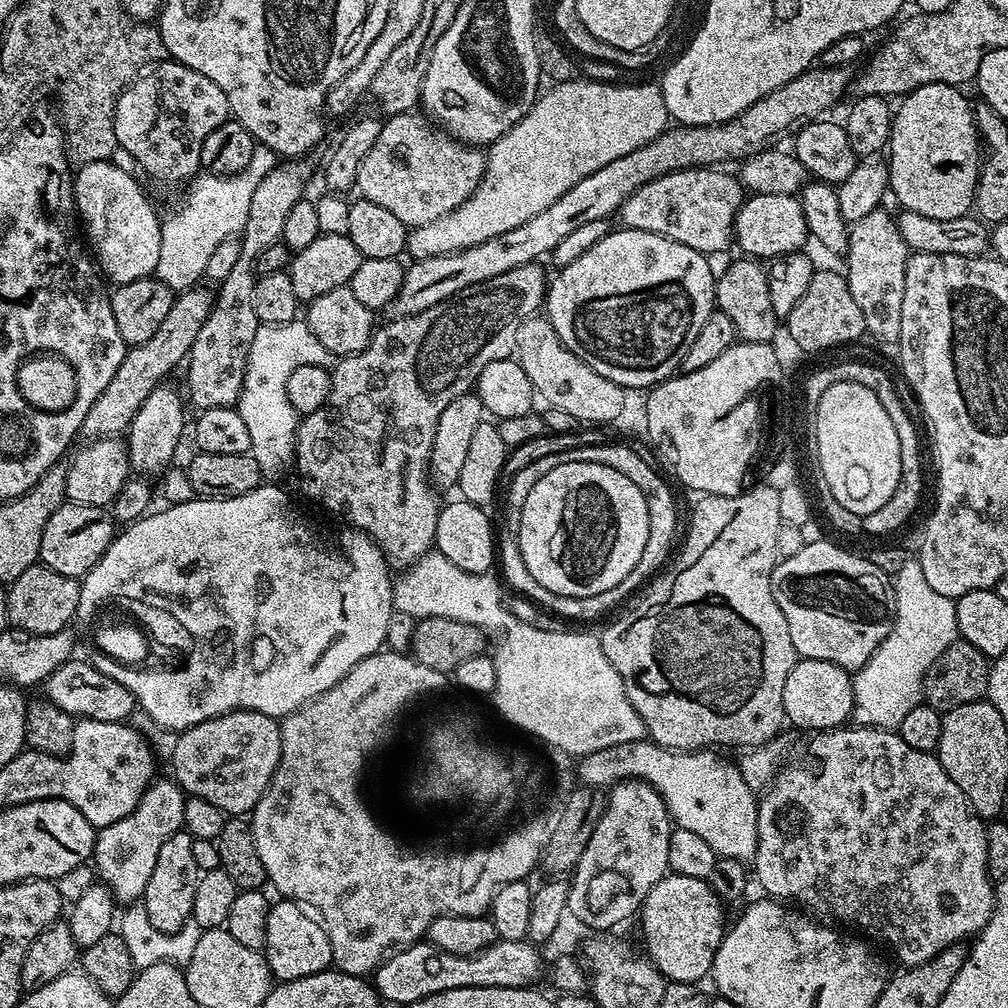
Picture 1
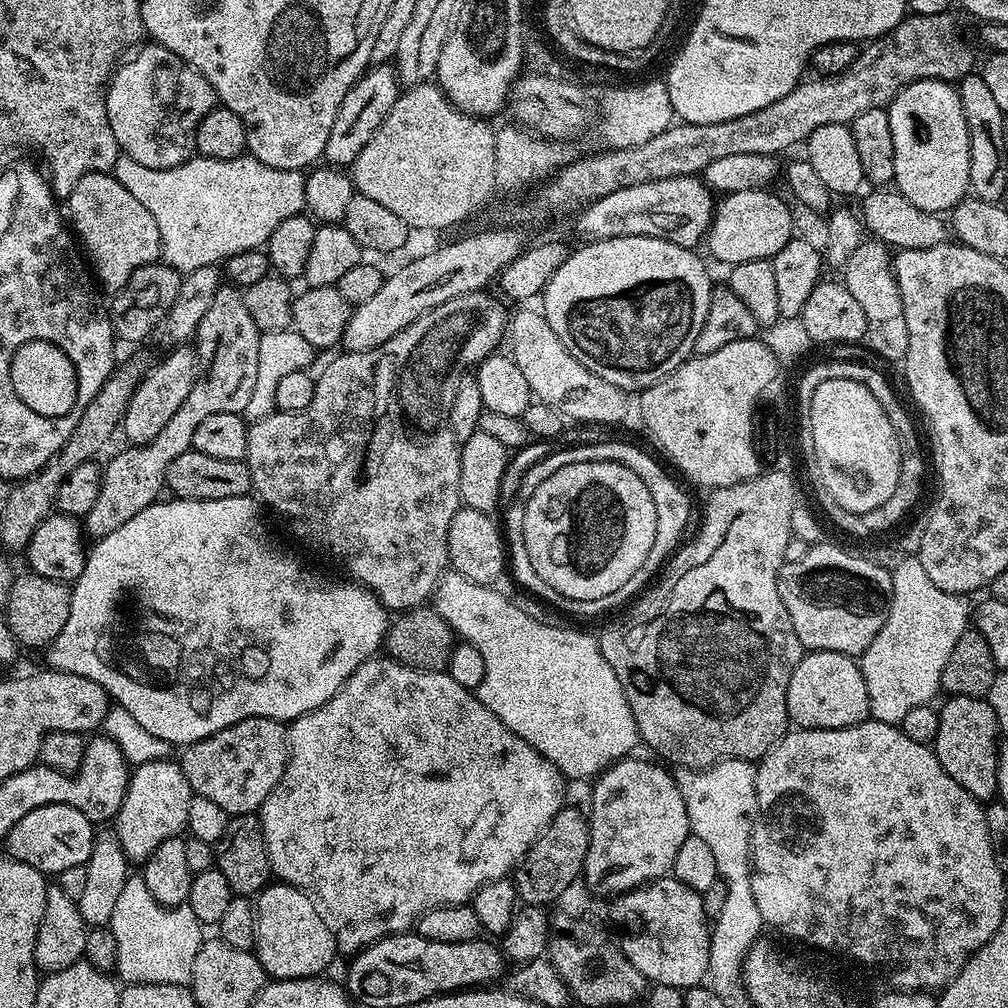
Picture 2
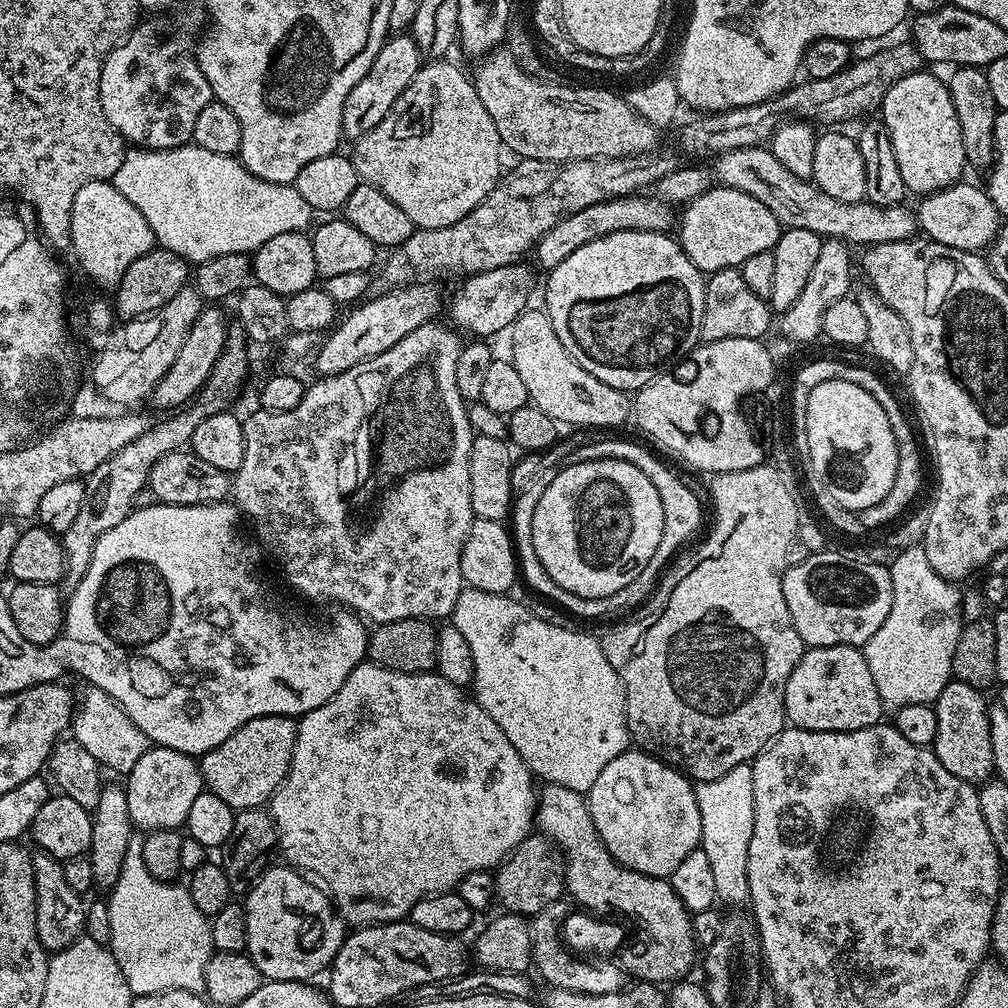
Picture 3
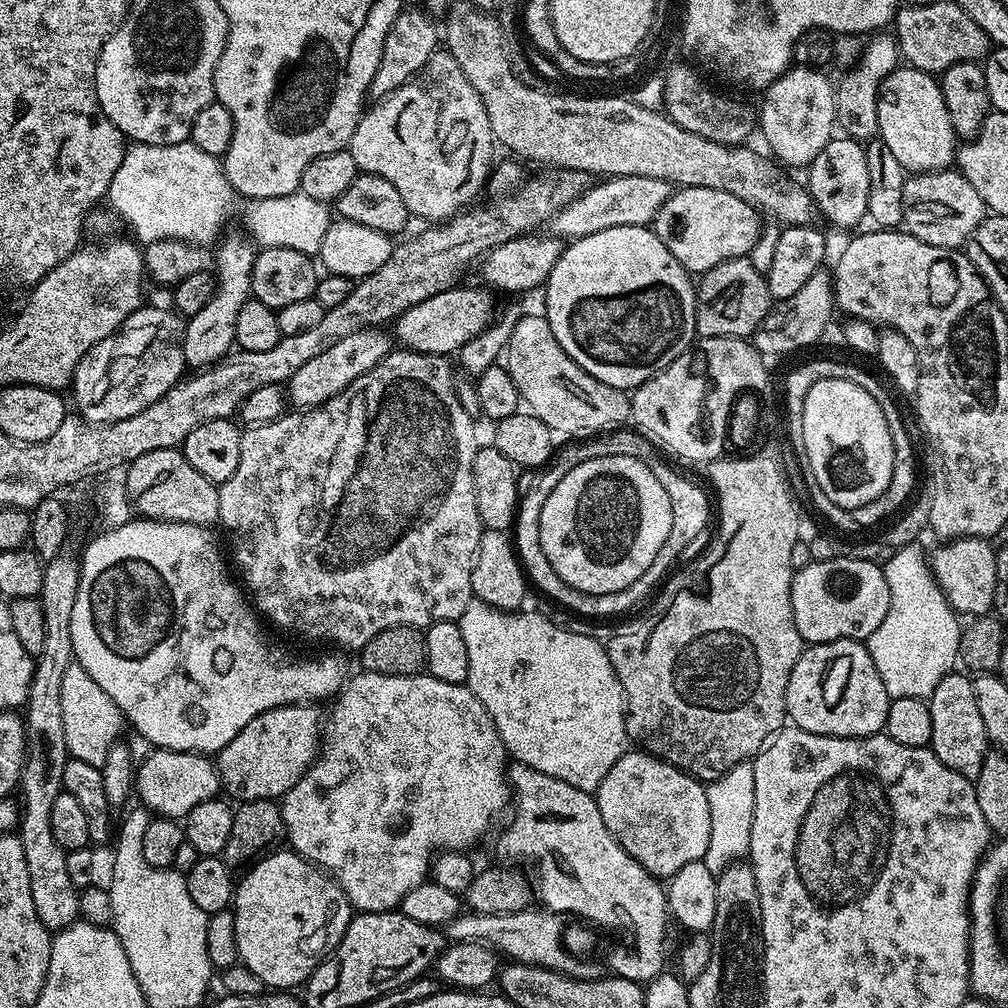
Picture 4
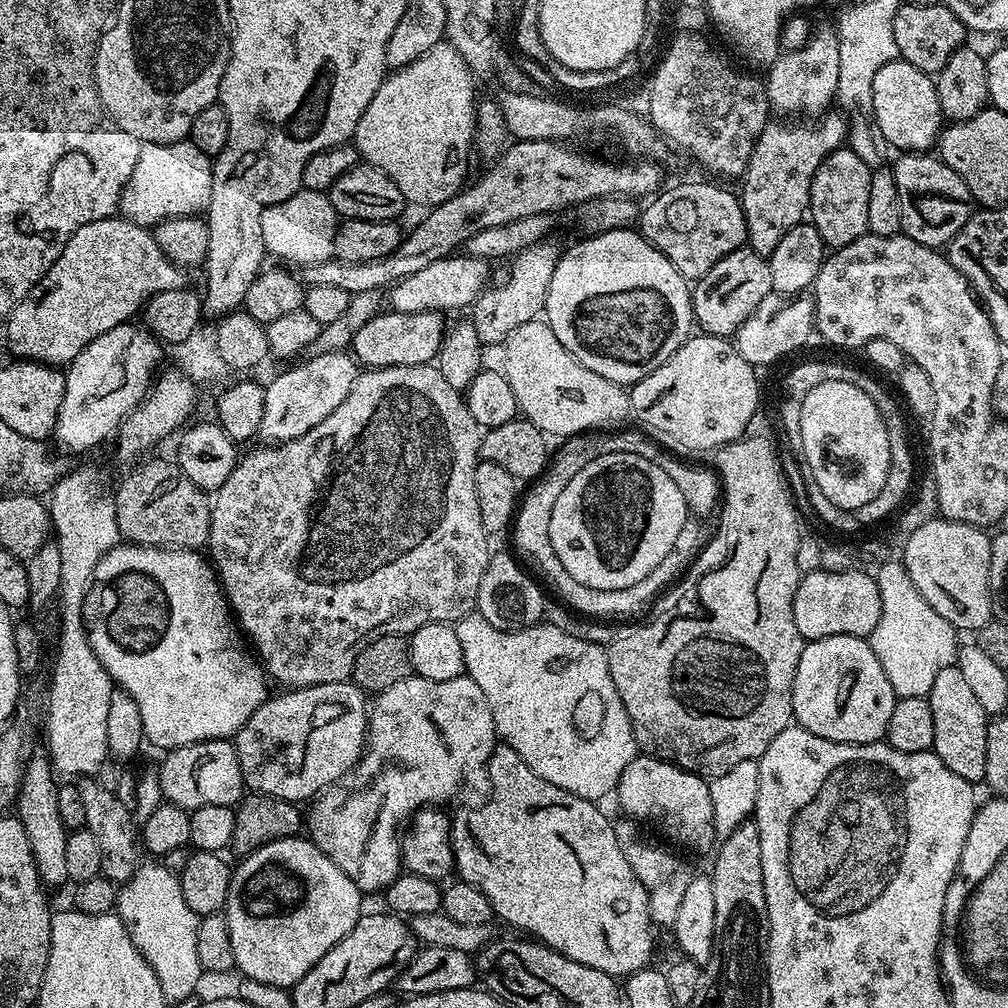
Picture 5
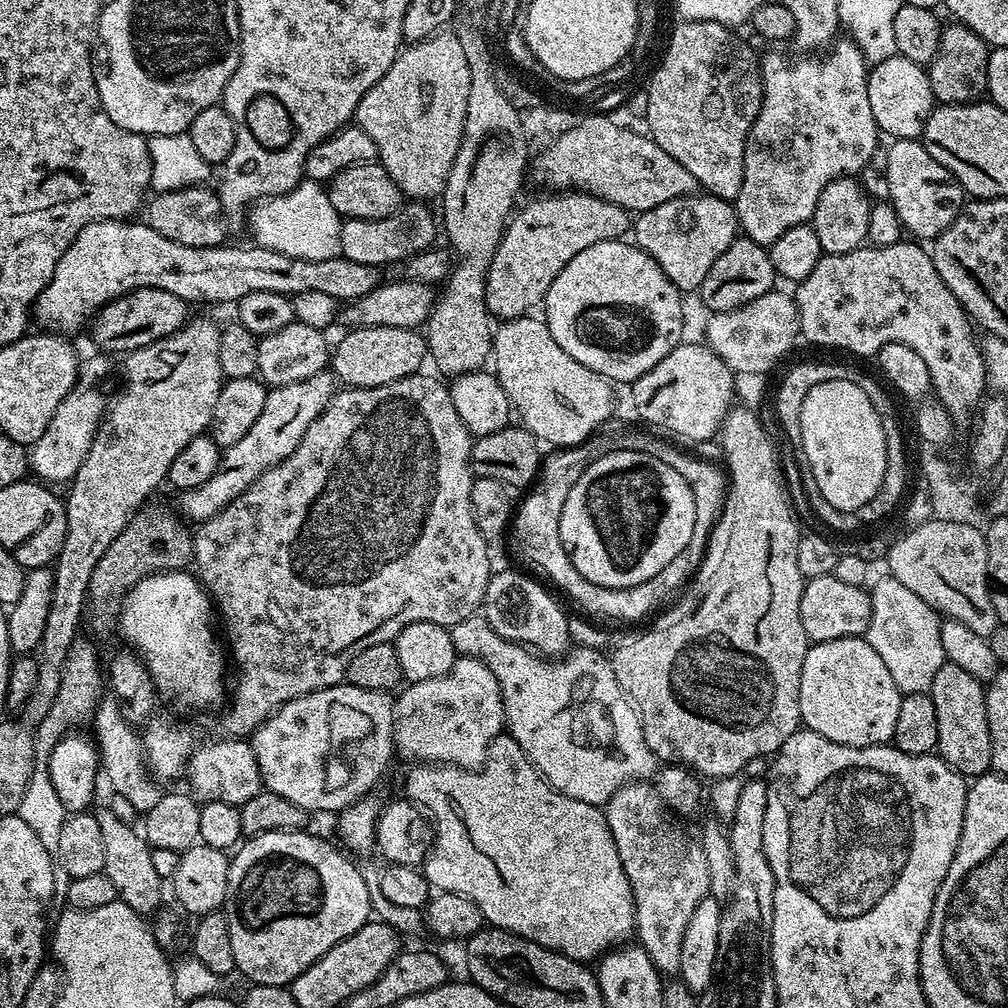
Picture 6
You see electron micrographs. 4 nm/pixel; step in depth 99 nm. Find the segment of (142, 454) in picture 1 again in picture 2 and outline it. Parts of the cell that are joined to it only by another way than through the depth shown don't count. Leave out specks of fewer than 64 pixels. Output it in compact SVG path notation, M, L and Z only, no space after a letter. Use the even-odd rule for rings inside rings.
M176 346L172 353L165 358L161 364L153 366L152 370L140 380L128 408L124 412L122 421L122 434L128 439L129 445L135 446L145 444L154 438L158 438L166 422L174 418L174 413L178 411L178 406L190 394L198 375L198 361L196 353L191 347Z

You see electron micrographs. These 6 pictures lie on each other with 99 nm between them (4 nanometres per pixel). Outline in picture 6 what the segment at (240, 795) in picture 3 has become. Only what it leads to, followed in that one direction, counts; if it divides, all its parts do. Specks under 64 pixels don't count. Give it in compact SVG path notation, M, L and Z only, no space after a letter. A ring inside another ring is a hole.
M341 682L302 694L272 713L272 717L258 725L250 737L254 758L258 758L260 783L267 791L282 794L282 798L294 802L294 806L302 806L310 814L339 814L357 800L365 799L387 770L388 763L394 760L395 727L394 700L389 693Z

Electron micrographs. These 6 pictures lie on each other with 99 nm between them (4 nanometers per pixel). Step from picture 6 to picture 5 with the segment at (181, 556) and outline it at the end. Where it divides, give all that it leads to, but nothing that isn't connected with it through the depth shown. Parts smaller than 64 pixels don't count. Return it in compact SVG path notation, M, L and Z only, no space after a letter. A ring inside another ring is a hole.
M156 458L140 465L119 484L112 497L120 534L127 543L193 550L207 545L211 501L173 461Z

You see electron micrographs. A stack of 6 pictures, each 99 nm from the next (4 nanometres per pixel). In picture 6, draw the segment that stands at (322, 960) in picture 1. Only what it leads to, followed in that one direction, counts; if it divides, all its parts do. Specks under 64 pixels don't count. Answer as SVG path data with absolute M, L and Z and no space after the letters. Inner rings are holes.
M308 830L302 832L267 832L261 836L245 839L235 849L234 855L231 857L228 866L228 885L226 886L228 896L224 899L222 911L230 922L230 943L234 945L236 972L239 975L244 975L252 984L265 984L279 988L291 985L292 981L298 978L298 974L302 974L311 964L318 962L318 958L322 958L322 954L329 952L338 942L350 938L350 934L354 934L364 924L369 923L372 916L370 895L367 894L366 884L362 880L359 867L356 864L352 865L343 856L345 853L335 843L333 843L334 845L327 844L326 841L319 840L318 837L311 836L310 833L311 831Z

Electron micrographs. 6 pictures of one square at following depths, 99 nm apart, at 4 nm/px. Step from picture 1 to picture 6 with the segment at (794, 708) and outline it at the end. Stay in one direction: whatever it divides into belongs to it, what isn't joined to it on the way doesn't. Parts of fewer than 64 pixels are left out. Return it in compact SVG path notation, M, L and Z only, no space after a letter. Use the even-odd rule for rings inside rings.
M843 636L833 640L817 640L809 647L806 662L802 662L802 682L800 683L800 718L803 727L810 732L830 738L842 746L873 748L876 744L888 744L898 722L898 706L901 693L890 678L878 650L870 646L864 636Z

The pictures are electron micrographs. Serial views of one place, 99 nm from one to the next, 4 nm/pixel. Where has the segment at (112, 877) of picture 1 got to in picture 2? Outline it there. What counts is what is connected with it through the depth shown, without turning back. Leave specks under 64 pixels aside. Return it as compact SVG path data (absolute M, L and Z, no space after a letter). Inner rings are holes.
M172 758L138 764L131 769L126 798L114 817L114 834L133 865L143 865L162 842L180 836L187 829L193 795L183 767Z

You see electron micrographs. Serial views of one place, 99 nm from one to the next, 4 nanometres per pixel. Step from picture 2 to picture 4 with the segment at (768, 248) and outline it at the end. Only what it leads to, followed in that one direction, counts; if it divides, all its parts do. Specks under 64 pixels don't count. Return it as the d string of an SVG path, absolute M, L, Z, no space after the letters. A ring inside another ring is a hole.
M680 188L658 210L654 231L689 274L703 274L722 262L748 256L760 237L760 219L757 209L742 202L742 198L734 198L734 194L726 194L726 190Z

